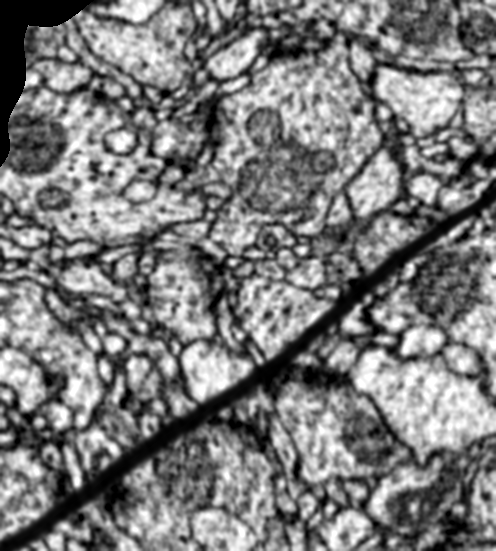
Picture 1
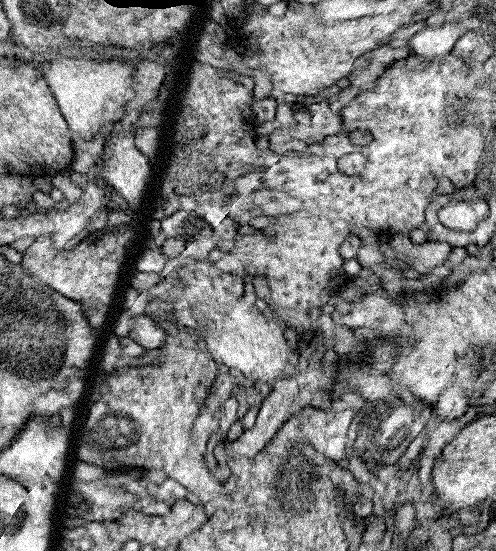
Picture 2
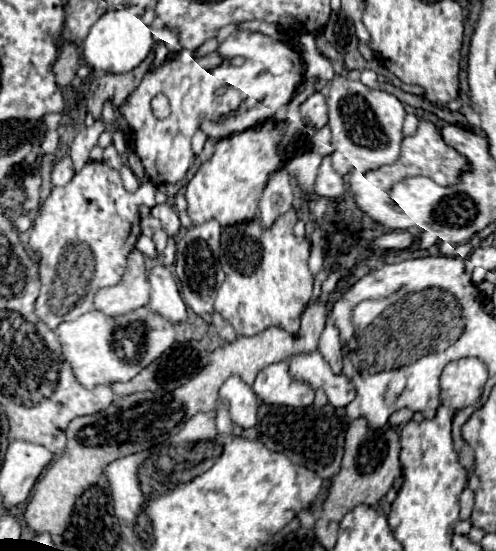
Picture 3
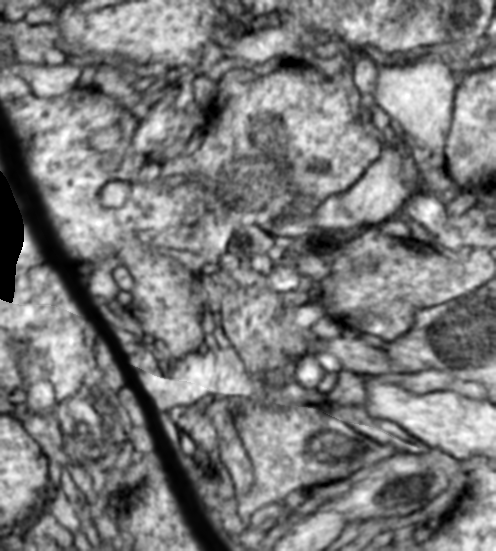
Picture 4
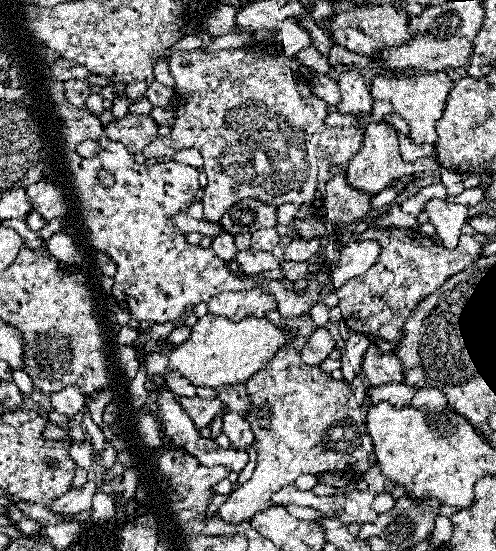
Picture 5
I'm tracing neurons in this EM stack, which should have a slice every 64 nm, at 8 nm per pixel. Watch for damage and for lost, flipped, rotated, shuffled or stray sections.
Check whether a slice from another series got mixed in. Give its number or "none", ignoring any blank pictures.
3

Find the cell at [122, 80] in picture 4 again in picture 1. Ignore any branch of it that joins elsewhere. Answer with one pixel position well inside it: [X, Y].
[111, 89]

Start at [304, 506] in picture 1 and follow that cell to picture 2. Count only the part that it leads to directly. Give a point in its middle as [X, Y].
[171, 491]

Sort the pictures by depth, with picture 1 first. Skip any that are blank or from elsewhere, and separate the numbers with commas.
1, 4, 2, 5

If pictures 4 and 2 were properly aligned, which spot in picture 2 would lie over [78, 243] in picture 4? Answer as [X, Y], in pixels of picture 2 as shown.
[386, 210]

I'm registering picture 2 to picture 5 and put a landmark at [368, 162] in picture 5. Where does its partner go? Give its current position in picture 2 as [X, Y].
[133, 165]

